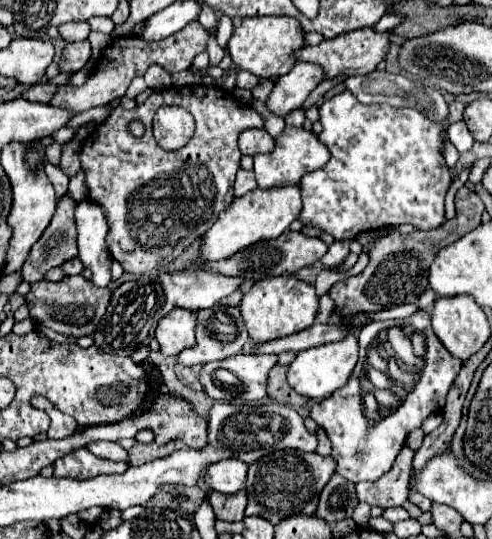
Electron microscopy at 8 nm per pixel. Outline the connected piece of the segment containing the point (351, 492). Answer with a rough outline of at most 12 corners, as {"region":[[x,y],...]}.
{"region":[[335,473],[315,513],[327,523],[351,517],[355,485]]}

